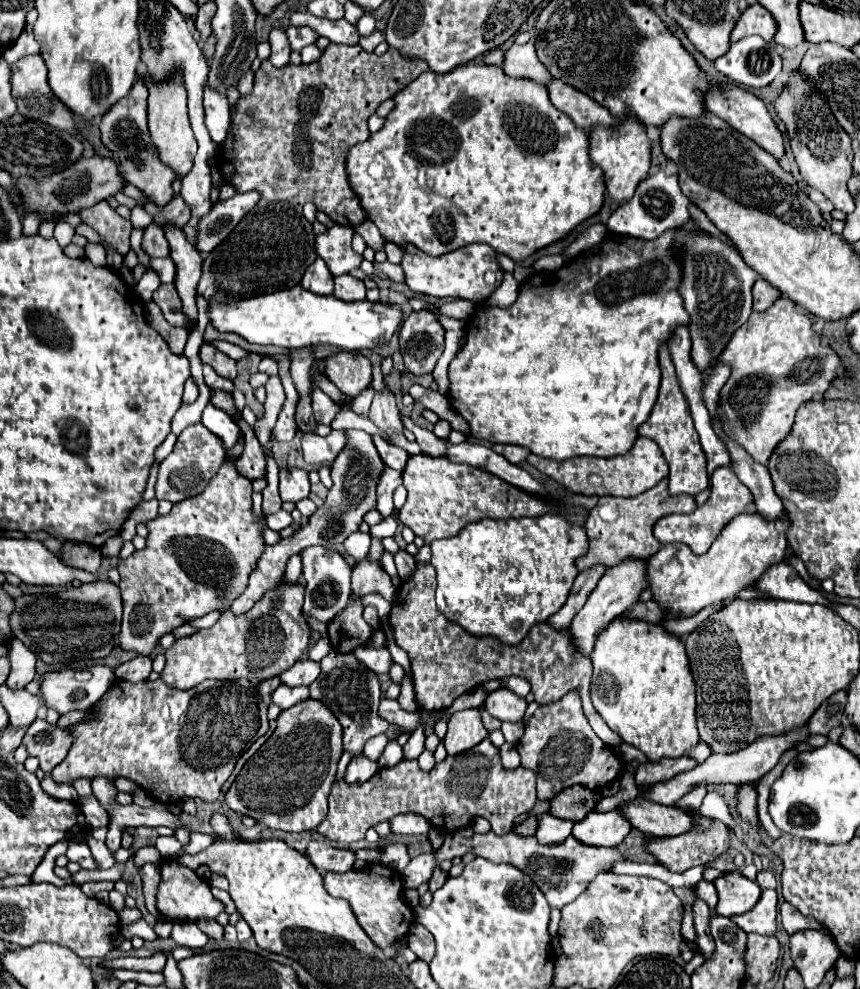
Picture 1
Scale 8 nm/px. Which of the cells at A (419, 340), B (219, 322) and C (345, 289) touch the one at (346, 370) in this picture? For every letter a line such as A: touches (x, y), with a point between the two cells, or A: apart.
A: apart
B: touches (353, 351)
C: apart

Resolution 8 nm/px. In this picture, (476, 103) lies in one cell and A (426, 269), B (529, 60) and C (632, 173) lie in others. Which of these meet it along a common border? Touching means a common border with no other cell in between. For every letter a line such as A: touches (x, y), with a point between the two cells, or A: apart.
A: touches (450, 250)
B: touches (522, 77)
C: touches (596, 164)

